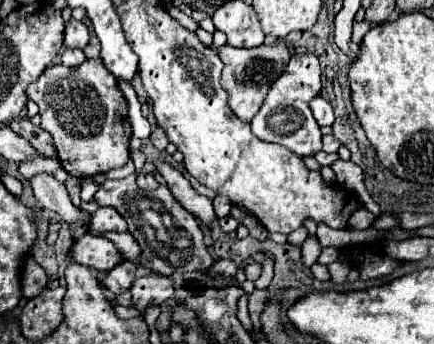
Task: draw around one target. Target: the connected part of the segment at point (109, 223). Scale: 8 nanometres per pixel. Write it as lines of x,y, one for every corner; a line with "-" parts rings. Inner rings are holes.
99,208
91,214
87,224
87,232
99,236
101,232
127,232
127,224
123,224
123,216
119,216
113,208

